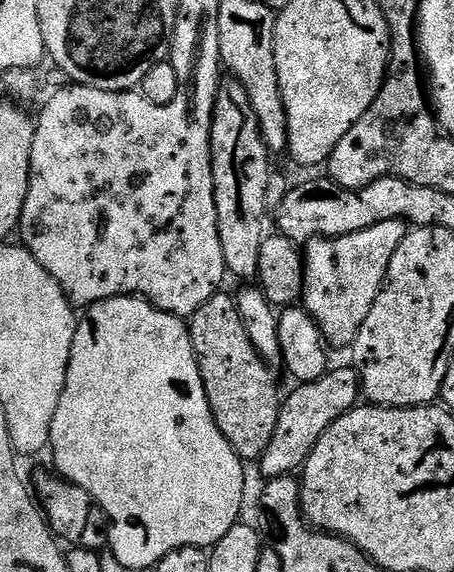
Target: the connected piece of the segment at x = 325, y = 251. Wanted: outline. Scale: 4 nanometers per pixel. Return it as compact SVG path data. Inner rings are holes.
M388 220L343 238L320 238L305 243L306 271L300 302L312 320L316 320L323 338L331 347L349 347L356 340L360 324L368 320L368 312L372 312L372 304L376 304L388 264L392 264L392 256L396 256L396 248L400 248L407 233L407 223Z

